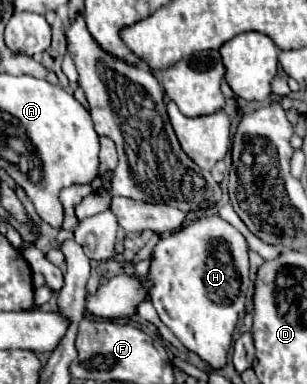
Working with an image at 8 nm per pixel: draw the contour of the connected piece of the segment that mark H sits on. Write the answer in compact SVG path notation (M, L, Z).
M205 216L185 224L157 242L149 278L153 280L151 302L161 322L187 350L195 352L211 368L225 368L233 332L251 284L243 234L219 216Z

